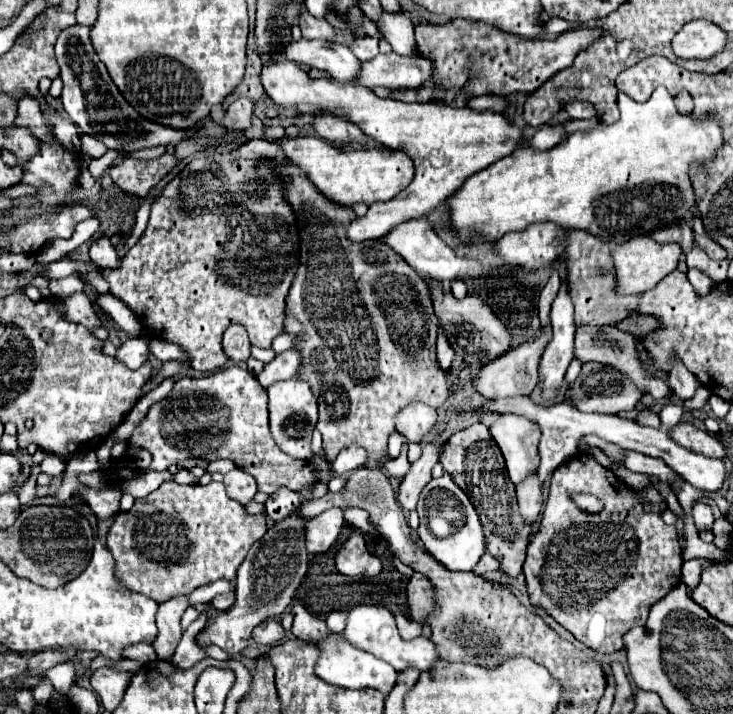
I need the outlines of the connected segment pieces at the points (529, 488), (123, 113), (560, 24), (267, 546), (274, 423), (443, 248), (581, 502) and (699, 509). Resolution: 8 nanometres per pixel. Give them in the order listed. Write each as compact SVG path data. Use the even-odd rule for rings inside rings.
M534 472L530 478L526 478L526 482L520 482L516 486L516 494L518 494L518 506L520 506L520 514L524 516L526 522L534 524L540 516L542 504L544 504L544 496L542 496L542 482L538 478L538 474Z
M66 28L56 44L56 60L60 66L60 78L64 82L62 90L62 106L70 120L82 130L82 134L90 134L96 140L104 142L110 150L124 148L126 152L136 152L152 146L168 146L184 140L184 130L172 130L168 126L150 122L142 118L120 94L116 84L112 82L106 66L96 56L92 42L88 40L88 28Z
M550 18L544 28L546 28L546 34L558 36L562 32L568 32L568 30L574 30L574 28L580 28L580 26L570 26L570 22L566 22L562 18Z
M292 512L286 520L270 526L262 540L252 544L246 560L238 568L238 578L236 578L238 586L236 586L234 606L230 610L216 612L214 616L210 616L208 626L202 630L202 634L196 636L196 644L202 646L206 655L218 660L228 660L228 654L230 656L240 654L250 640L252 628L268 618L280 616L286 610L286 606L292 602L292 596L308 570L304 524L306 520L298 516L296 512Z
M298 378L292 380L284 380L284 382L276 382L274 386L268 388L268 396L270 396L270 430L272 430L272 438L276 440L276 444L286 450L286 454L294 456L294 458L312 458L312 450L310 450L310 440L312 440L312 432L316 428L316 420L318 420L318 404L316 398L310 390L310 386Z
M426 216L410 220L410 222L402 222L398 226L394 226L394 230L388 230L384 236L384 242L396 252L400 254L414 270L418 270L418 274L422 274L422 278L434 278L434 280L446 280L452 282L454 278L464 278L464 276L474 276L480 274L480 262L474 258L460 258L456 256L446 242L442 242L442 238L432 230L430 222Z
M572 494L572 500L576 506L580 506L582 512L602 512L602 502L590 494Z
M696 502L694 508L692 508L692 516L694 516L698 530L710 530L712 524L714 524L714 516L712 516L712 510L710 510L708 504Z

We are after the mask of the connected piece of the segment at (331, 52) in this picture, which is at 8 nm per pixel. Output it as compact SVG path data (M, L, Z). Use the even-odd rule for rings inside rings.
M290 38L286 46L282 48L282 52L286 54L286 58L298 64L306 64L310 68L330 72L332 78L342 84L352 82L360 72L358 58L354 58L352 50L342 44L306 40L306 38L300 38L300 40Z

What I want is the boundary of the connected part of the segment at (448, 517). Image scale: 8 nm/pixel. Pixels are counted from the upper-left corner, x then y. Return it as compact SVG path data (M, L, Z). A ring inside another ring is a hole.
M442 474L440 478L432 478L428 486L422 490L420 500L418 500L418 516L420 516L420 526L418 526L418 536L428 550L430 556L434 556L442 566L446 566L452 572L466 572L476 566L480 556L486 552L484 546L484 534L482 534L482 524L480 518L466 498L466 494L454 484L454 480L448 474ZM428 520L440 520L442 528L432 530Z

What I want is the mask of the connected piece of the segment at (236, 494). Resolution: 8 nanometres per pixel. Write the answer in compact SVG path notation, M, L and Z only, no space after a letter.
M234 468L224 476L224 486L226 486L226 494L236 502L240 502L242 506L246 506L256 494L254 478L250 478L250 474L242 472L240 468Z

